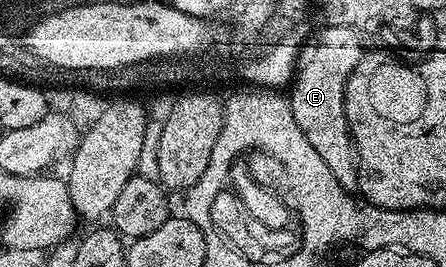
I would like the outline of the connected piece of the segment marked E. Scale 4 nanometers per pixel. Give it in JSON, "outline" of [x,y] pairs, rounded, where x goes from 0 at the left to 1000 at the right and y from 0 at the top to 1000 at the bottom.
{"outline":[[[731,94],[670,199],[659,292],[648,315],[648,367],[657,408],[657,442],[675,468],[675,498],[693,513],[693,543],[711,558],[720,603],[738,618],[747,663],[783,723],[798,712],[805,682],[800,569],[787,532],[787,487],[774,438],[774,318],[783,288],[814,225],[818,172],[805,150],[807,120],[794,101]]]}

